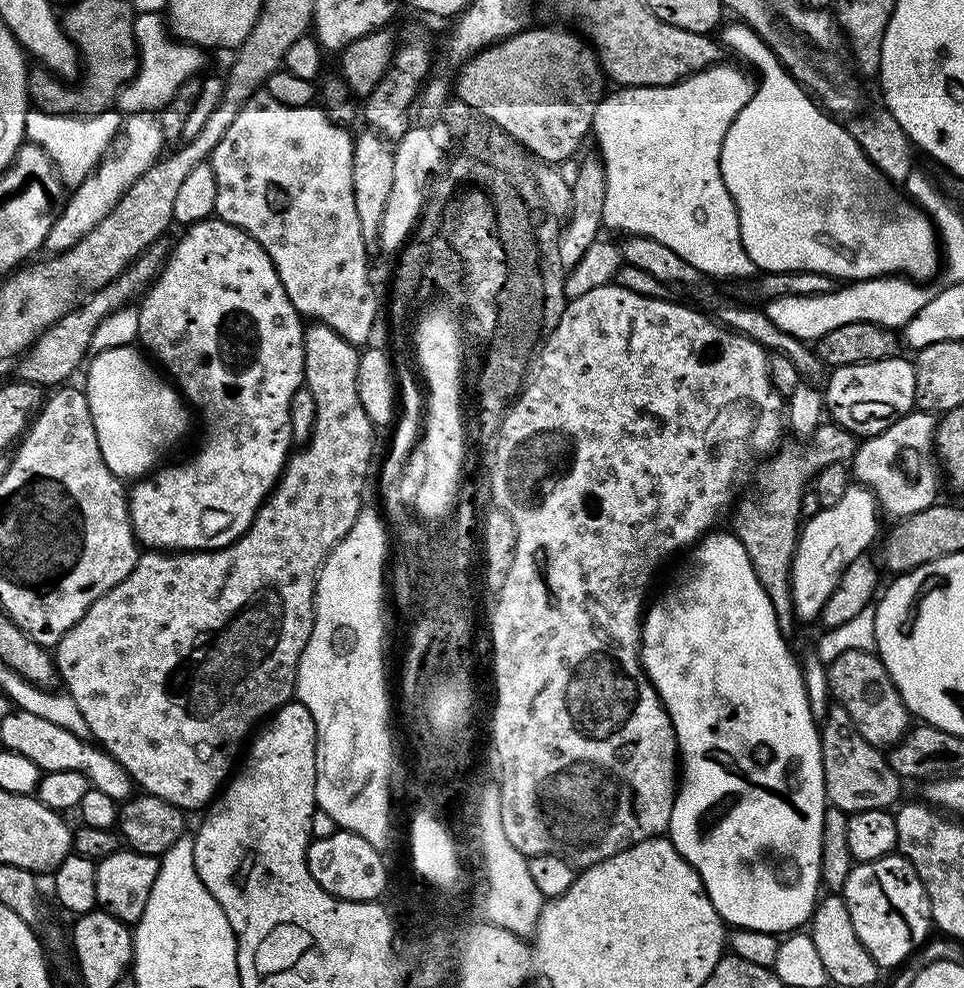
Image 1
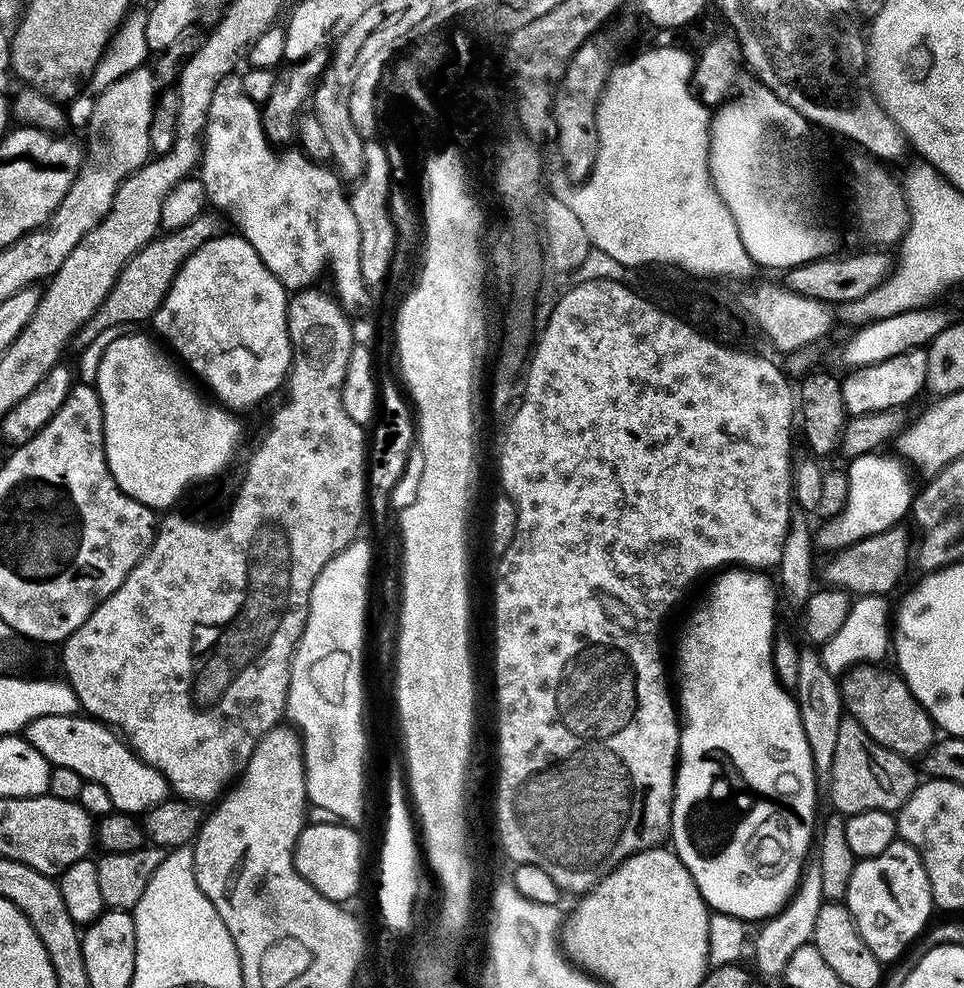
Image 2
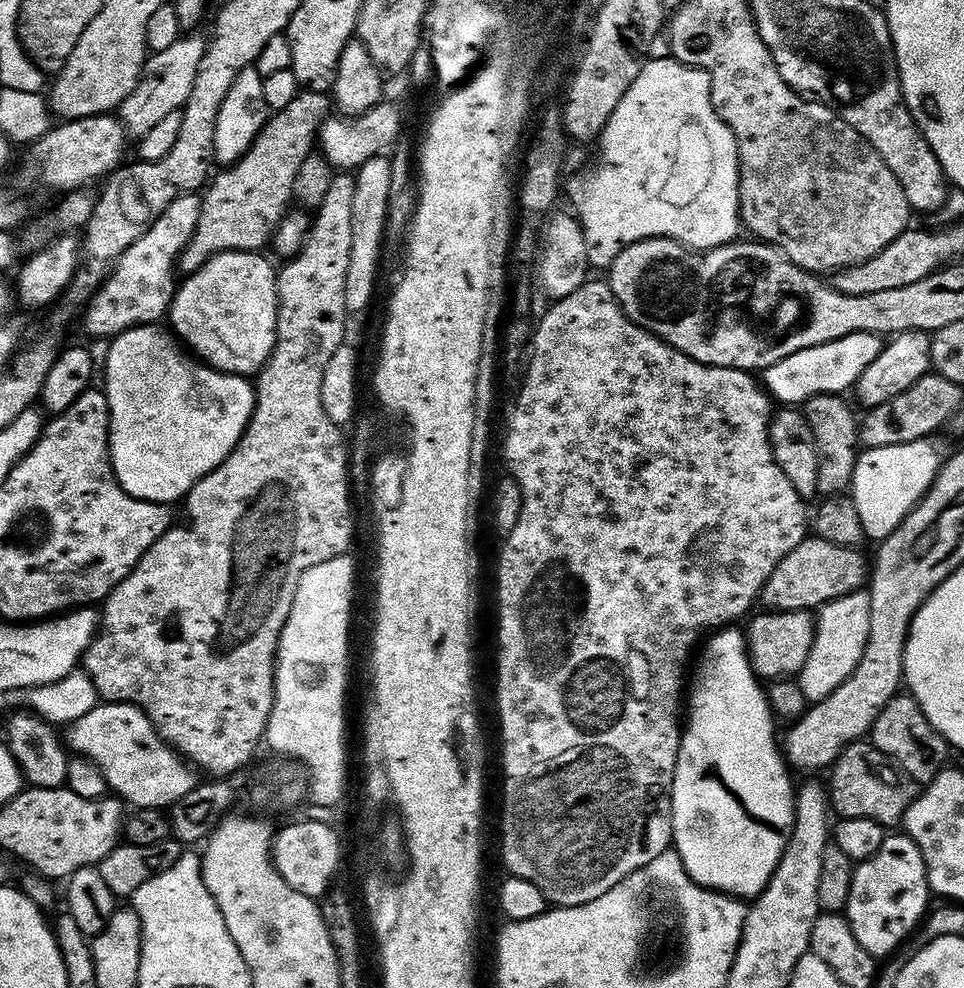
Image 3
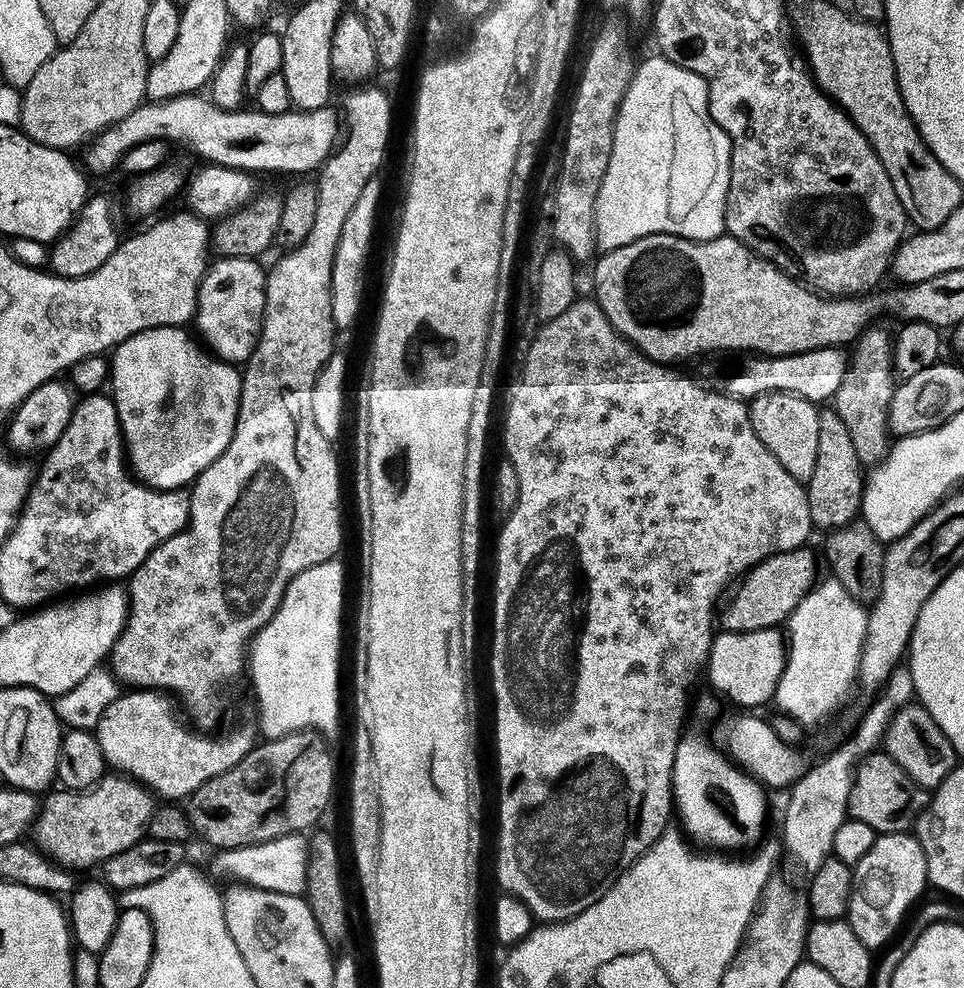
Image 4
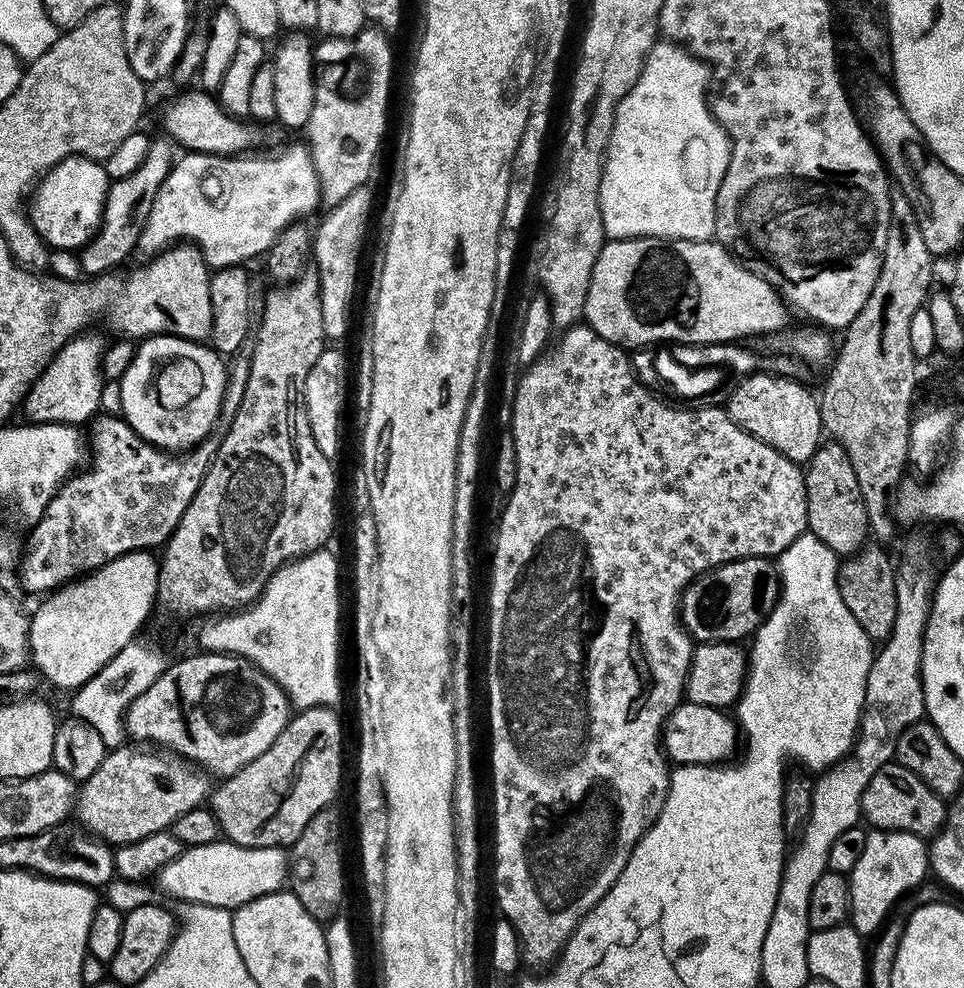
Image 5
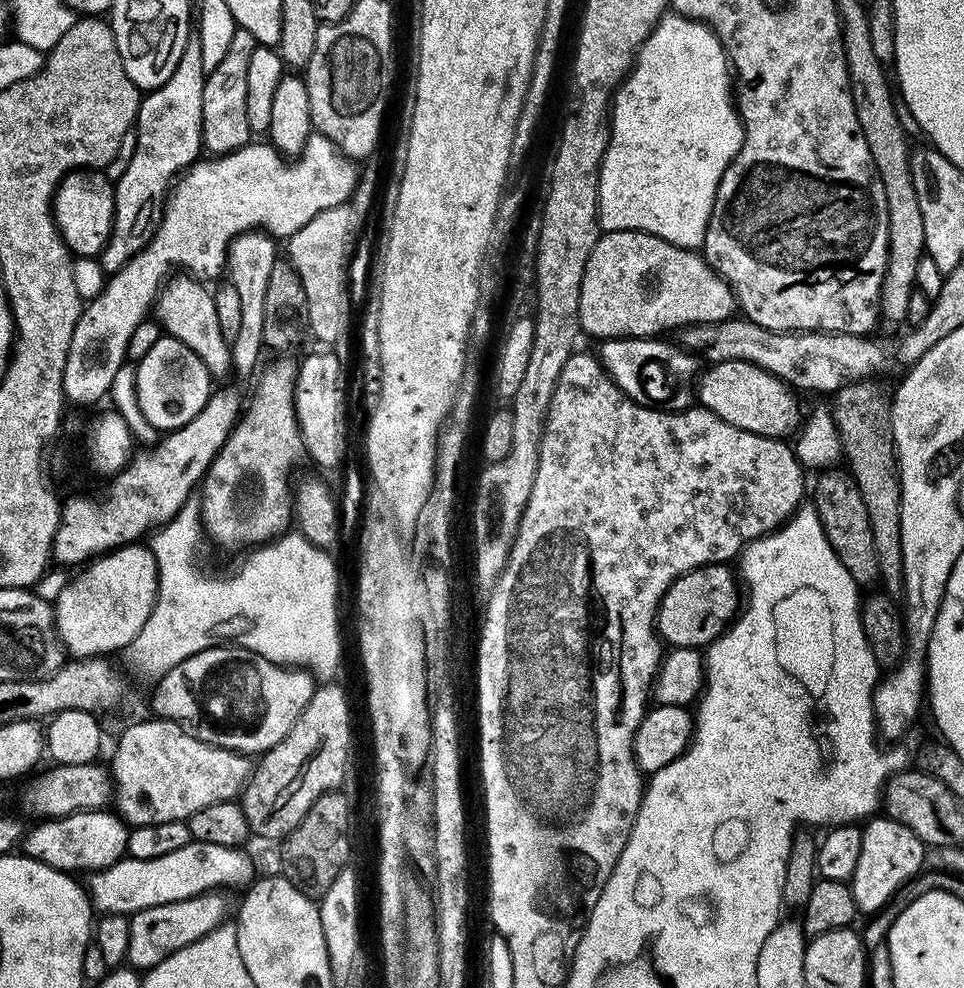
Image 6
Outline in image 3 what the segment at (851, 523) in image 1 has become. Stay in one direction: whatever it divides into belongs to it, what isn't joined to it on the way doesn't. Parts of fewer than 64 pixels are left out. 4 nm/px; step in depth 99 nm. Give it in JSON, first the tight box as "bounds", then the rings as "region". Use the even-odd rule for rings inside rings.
{"bounds":[850,438,942,542],"region":[[[925,438],[898,446],[864,448],[857,455],[850,495],[854,506],[858,506],[858,518],[862,518],[864,534],[869,541],[879,542],[891,534],[931,486],[942,463],[942,455],[932,442]]]}

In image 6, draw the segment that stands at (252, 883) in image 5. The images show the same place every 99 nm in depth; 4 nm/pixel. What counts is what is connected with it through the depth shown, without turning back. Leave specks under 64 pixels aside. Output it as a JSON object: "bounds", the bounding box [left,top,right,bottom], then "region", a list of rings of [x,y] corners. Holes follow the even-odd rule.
{"bounds":[86,842,253,914],"region":[[[193,842],[162,858],[119,860],[103,872],[91,873],[86,880],[86,891],[97,913],[131,914],[146,910],[150,906],[162,906],[166,902],[194,898],[204,892],[228,890],[231,884],[248,886],[253,880],[252,860],[244,850]]]}

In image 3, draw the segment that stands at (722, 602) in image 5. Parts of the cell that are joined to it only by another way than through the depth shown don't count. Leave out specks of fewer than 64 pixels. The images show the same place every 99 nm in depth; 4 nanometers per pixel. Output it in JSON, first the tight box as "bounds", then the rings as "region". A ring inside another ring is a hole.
{"bounds":[762,534,870,612],"region":[[[815,534],[805,535],[804,540],[798,542],[798,546],[794,546],[794,550],[790,550],[790,554],[786,554],[782,562],[778,562],[778,566],[774,566],[770,578],[766,578],[762,593],[763,607],[778,612],[816,610],[822,604],[829,604],[831,600],[837,600],[851,592],[861,591],[870,576],[870,560],[869,557],[867,560],[860,551],[861,549],[856,546],[826,542],[826,538]]]}

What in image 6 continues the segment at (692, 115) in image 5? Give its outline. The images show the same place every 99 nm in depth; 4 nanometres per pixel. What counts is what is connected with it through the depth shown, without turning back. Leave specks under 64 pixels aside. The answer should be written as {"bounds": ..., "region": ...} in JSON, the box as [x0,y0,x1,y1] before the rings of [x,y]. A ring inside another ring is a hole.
{"bounds":[598,30,744,250],"region":[[[654,30],[648,36],[648,41],[641,46],[639,52],[636,53],[636,62],[631,72],[624,78],[623,84],[616,89],[610,108],[610,131],[608,134],[608,149],[604,155],[604,160],[600,164],[600,207],[598,209],[598,219],[600,221],[601,229],[609,232],[621,232],[622,230],[630,230],[631,232],[648,232],[651,236],[662,238],[671,244],[677,244],[683,248],[691,248],[693,250],[699,249],[704,243],[704,235],[706,234],[706,226],[708,219],[712,213],[714,206],[714,198],[718,190],[718,182],[722,178],[722,174],[730,166],[730,162],[738,154],[738,150],[744,141],[744,124],[740,121],[740,113],[734,103],[734,76],[730,71],[728,56],[724,52],[724,48],[720,45],[720,39],[717,38],[716,33],[711,30],[700,30],[704,32],[660,32],[661,30]]]}

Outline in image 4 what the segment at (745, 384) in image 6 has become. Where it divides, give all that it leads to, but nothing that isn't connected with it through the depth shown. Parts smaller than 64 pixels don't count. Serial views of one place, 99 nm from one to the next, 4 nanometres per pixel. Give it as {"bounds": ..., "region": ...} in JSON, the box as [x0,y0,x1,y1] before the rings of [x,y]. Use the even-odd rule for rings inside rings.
{"bounds":[749,392,819,484],"region":[[[766,392],[749,401],[751,425],[782,468],[796,481],[806,484],[814,474],[818,454],[819,409],[815,403],[790,392]]]}

